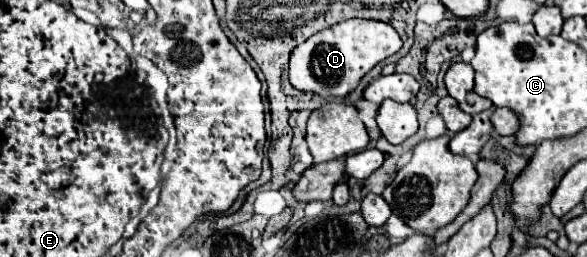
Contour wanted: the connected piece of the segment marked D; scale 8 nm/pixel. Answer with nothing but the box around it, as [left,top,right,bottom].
[289,20,401,98]

